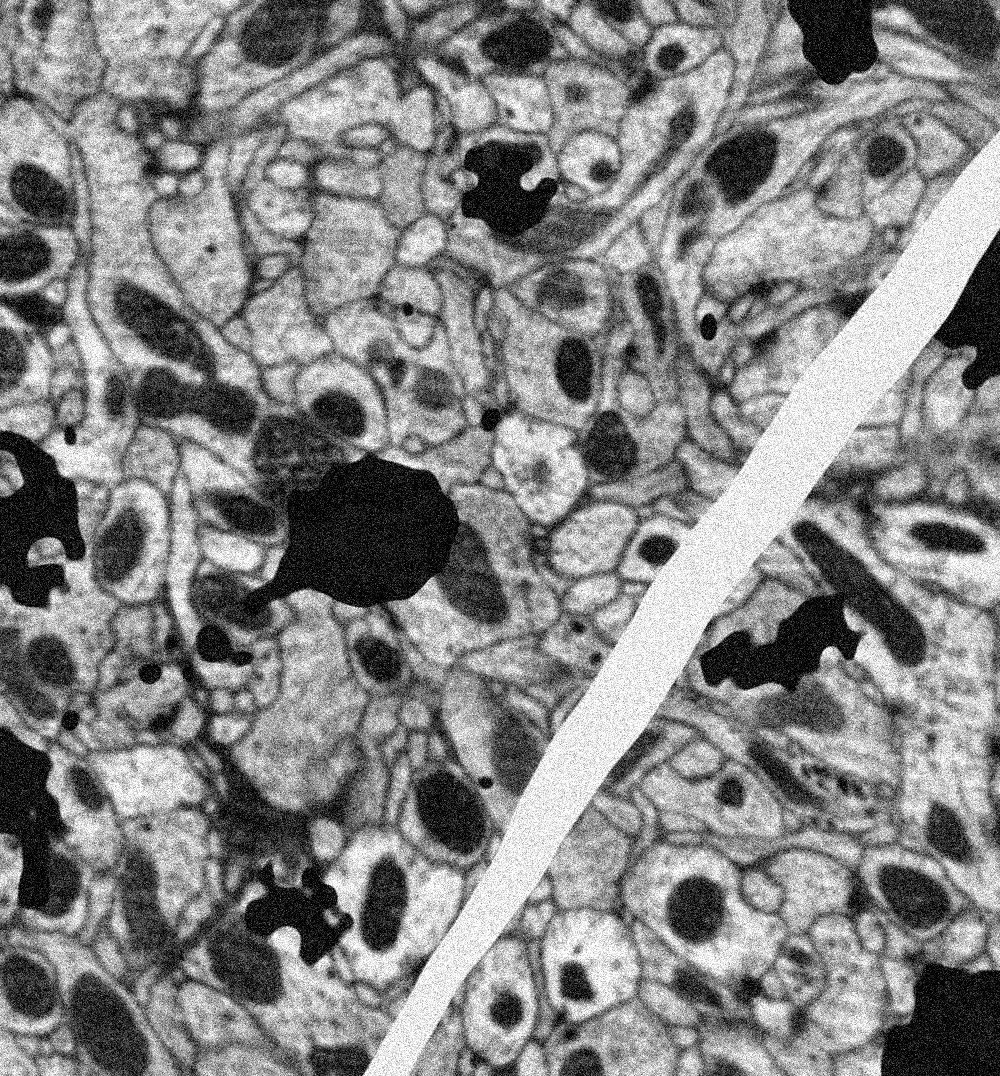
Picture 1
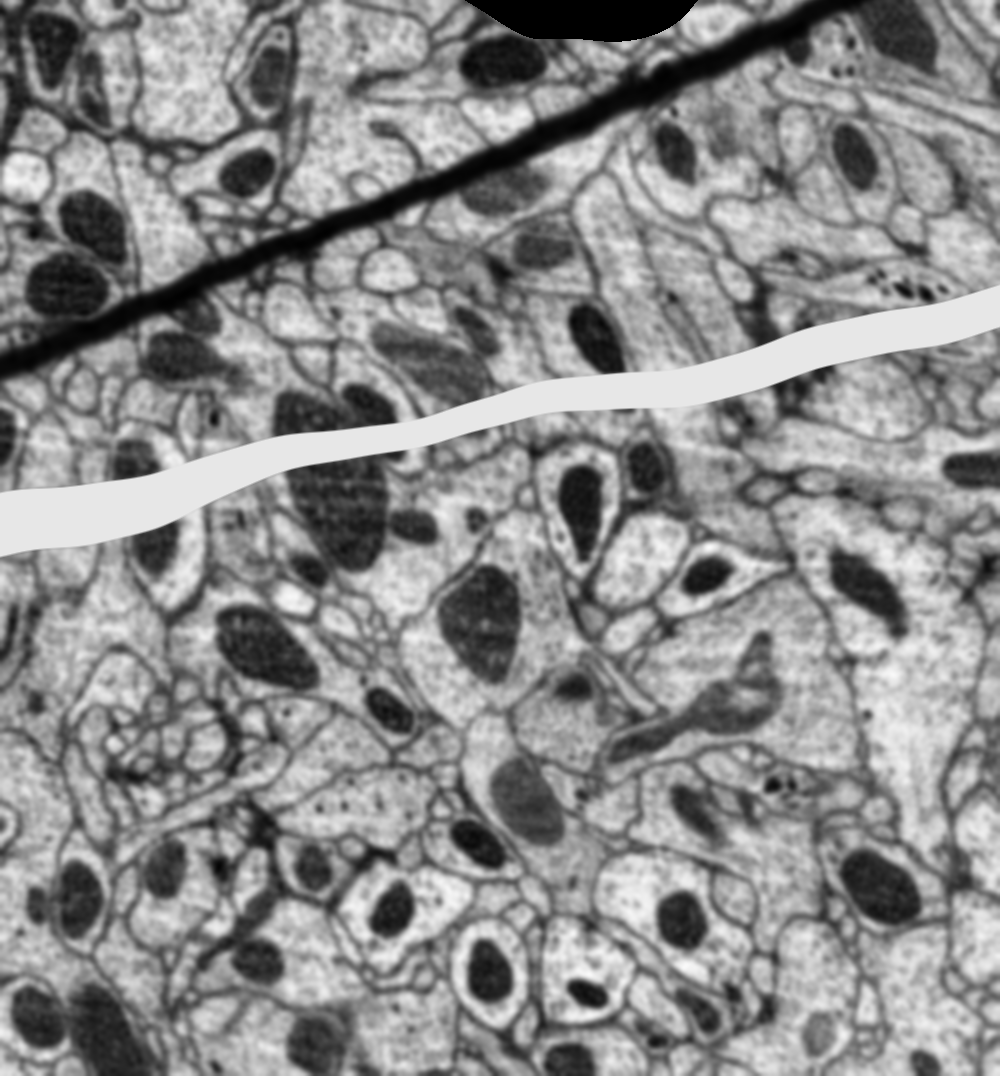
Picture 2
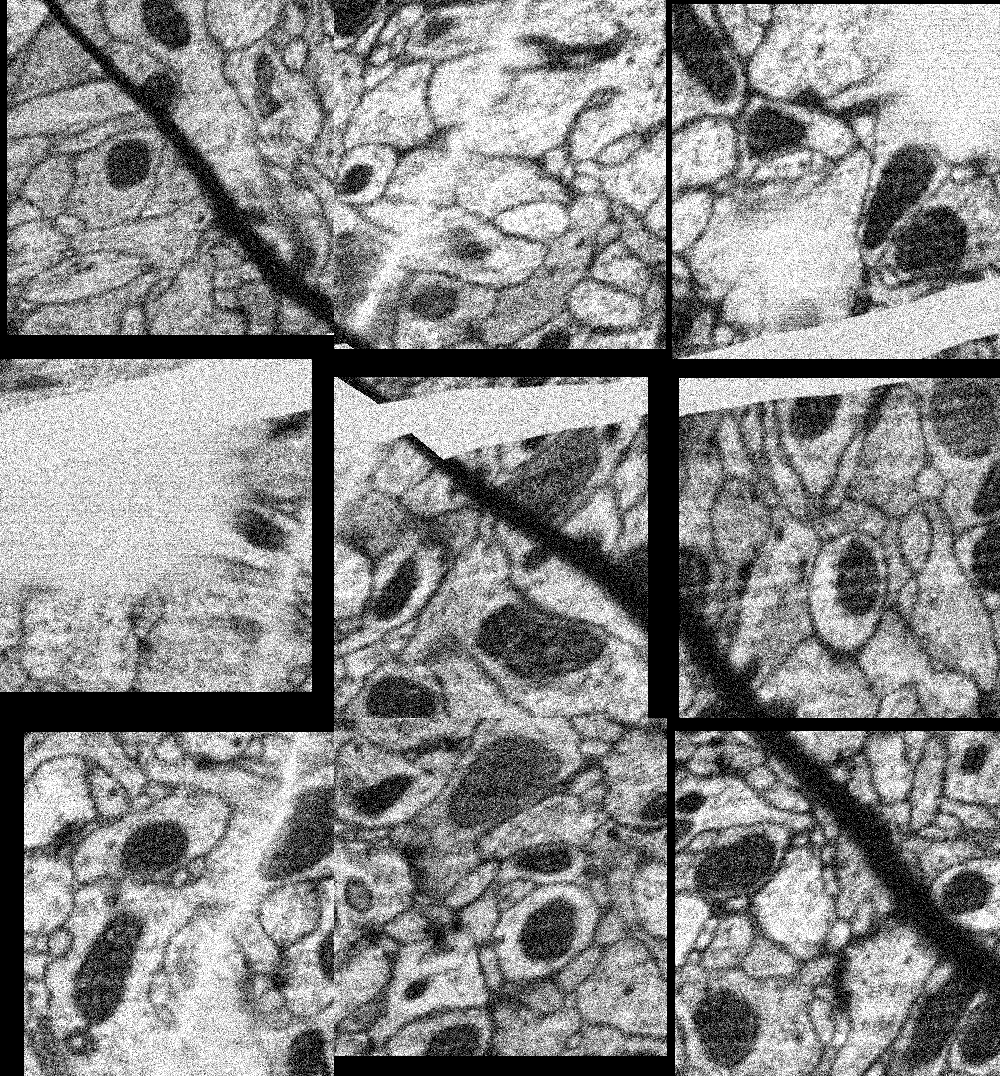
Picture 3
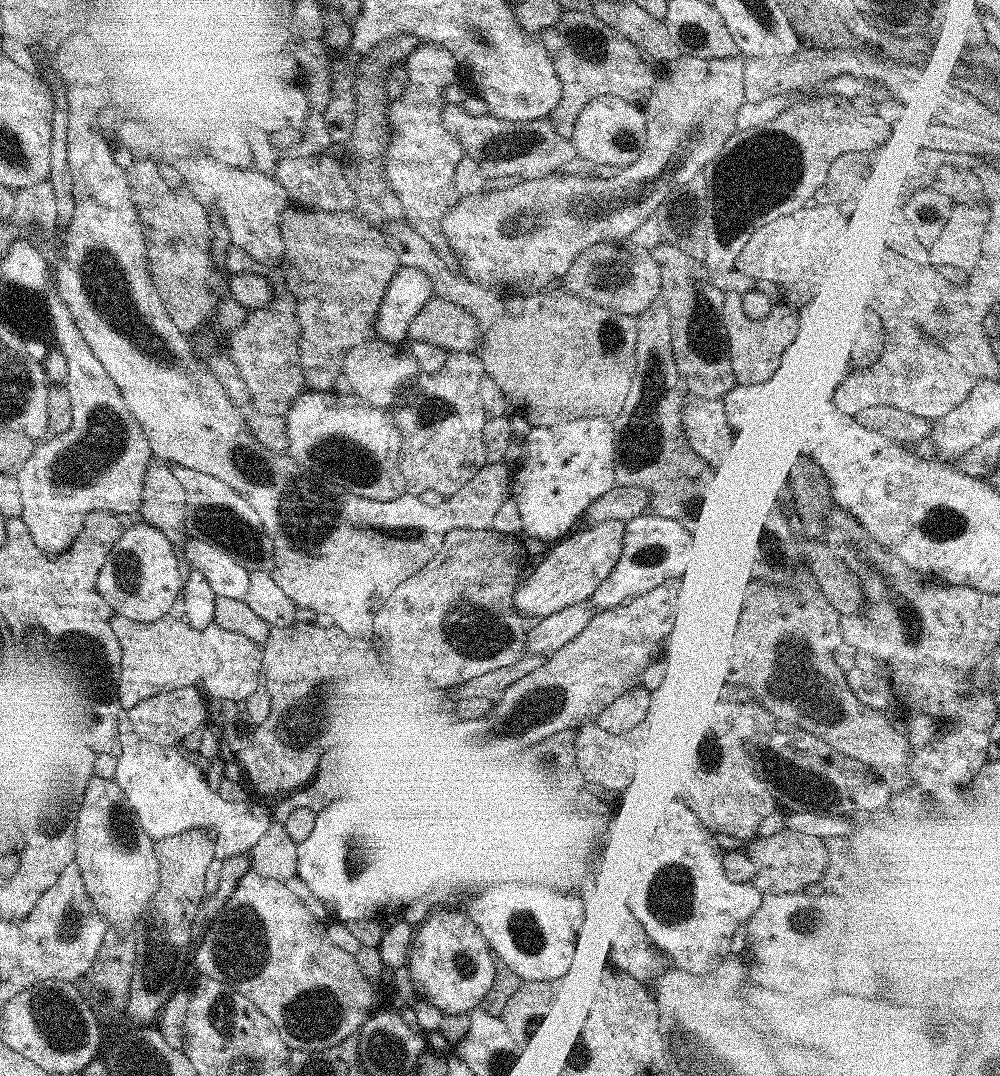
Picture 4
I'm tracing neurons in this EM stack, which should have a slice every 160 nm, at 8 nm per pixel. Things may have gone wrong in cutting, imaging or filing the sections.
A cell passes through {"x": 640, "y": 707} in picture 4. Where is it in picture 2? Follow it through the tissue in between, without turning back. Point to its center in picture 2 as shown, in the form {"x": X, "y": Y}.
{"x": 778, "y": 859}

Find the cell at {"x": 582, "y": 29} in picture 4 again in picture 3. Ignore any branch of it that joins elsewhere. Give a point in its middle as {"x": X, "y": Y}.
{"x": 391, "y": 111}

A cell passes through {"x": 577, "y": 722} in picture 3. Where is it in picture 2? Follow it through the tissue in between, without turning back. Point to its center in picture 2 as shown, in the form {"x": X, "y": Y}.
{"x": 439, "y": 742}

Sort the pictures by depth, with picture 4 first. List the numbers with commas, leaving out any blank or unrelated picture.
4, 1, 2, 3

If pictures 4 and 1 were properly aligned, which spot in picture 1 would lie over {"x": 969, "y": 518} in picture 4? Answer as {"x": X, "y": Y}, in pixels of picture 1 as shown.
{"x": 935, "y": 533}

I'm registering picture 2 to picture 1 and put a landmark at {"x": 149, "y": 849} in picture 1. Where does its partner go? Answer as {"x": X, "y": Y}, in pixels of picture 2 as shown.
{"x": 172, "y": 876}

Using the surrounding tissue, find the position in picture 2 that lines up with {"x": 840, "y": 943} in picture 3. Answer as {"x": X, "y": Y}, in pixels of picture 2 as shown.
{"x": 190, "y": 939}

